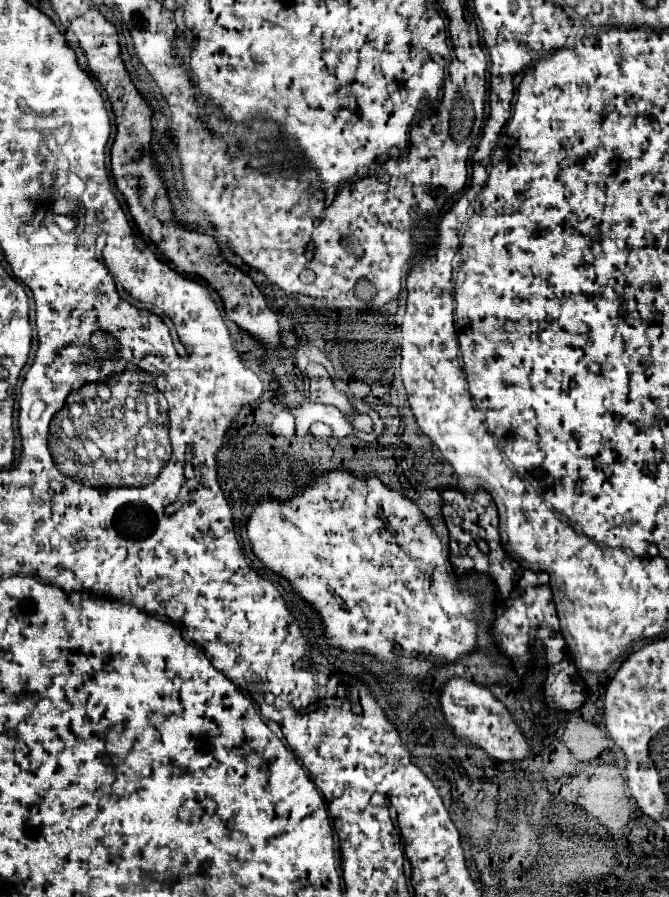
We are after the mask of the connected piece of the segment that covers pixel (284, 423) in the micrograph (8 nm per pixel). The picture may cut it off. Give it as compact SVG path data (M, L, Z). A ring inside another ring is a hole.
M289 411L277 415L272 422L272 432L275 435L289 436L295 432L294 417Z

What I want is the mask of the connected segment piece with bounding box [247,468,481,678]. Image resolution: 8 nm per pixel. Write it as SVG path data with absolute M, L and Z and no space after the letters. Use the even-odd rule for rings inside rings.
M339 468L333 472L325 472L323 476L319 476L317 480L313 480L311 486L307 486L303 492L299 492L293 500L287 502L277 502L277 500L269 500L263 498L255 512L251 514L249 522L247 522L247 536L251 540L253 552L255 556L273 572L285 576L293 588L301 594L301 598L305 598L307 602L313 604L313 608L321 614L323 618L323 626L325 626L325 634L329 638L331 644L345 648L349 652L371 652L377 658L385 660L395 672L401 672L405 676L427 676L431 666L435 664L447 664L447 662L455 662L459 658L463 658L467 652L475 650L475 626L477 620L481 616L477 602L473 596L461 592L459 586L459 578L449 570L449 564L443 556L443 542L439 536L433 536L433 528L429 526L427 518L421 514L421 510L415 506L413 500L409 500L407 496L389 490L387 486L383 486L381 480L377 478L369 478L369 480L357 480L355 476L351 476L347 470Z

